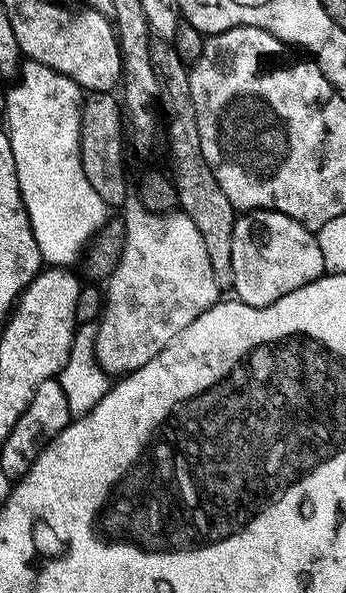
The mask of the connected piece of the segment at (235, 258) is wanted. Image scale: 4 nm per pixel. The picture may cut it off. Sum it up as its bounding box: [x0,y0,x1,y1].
[230,208,325,308]

